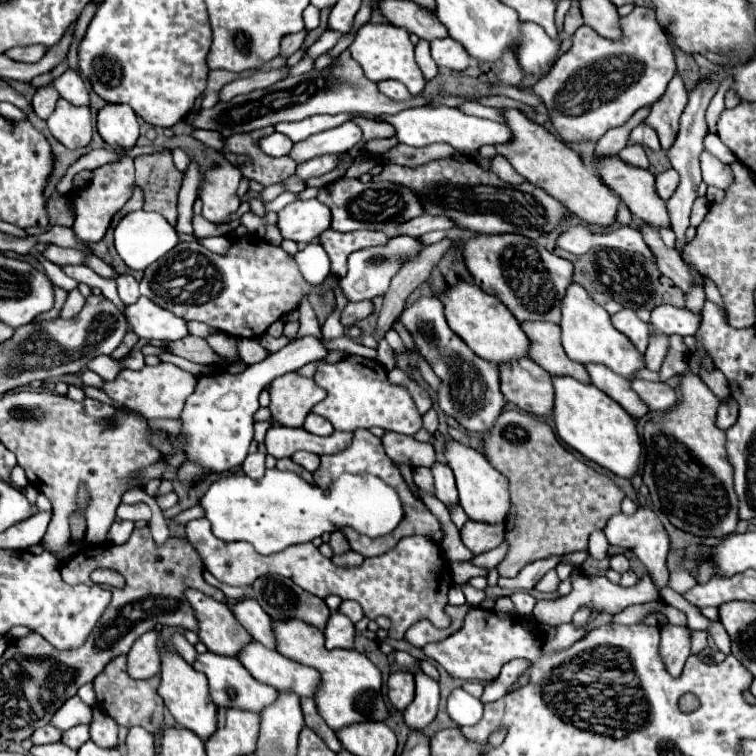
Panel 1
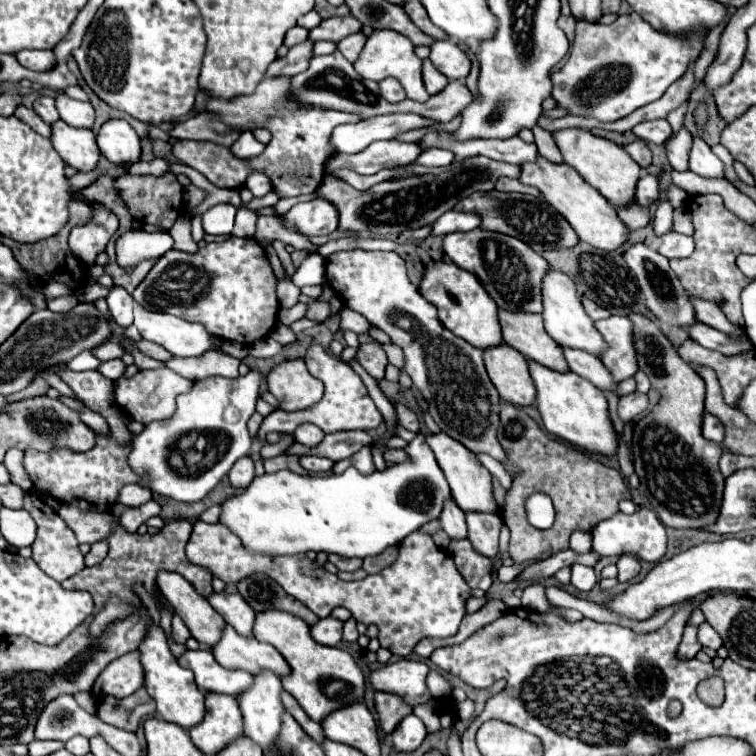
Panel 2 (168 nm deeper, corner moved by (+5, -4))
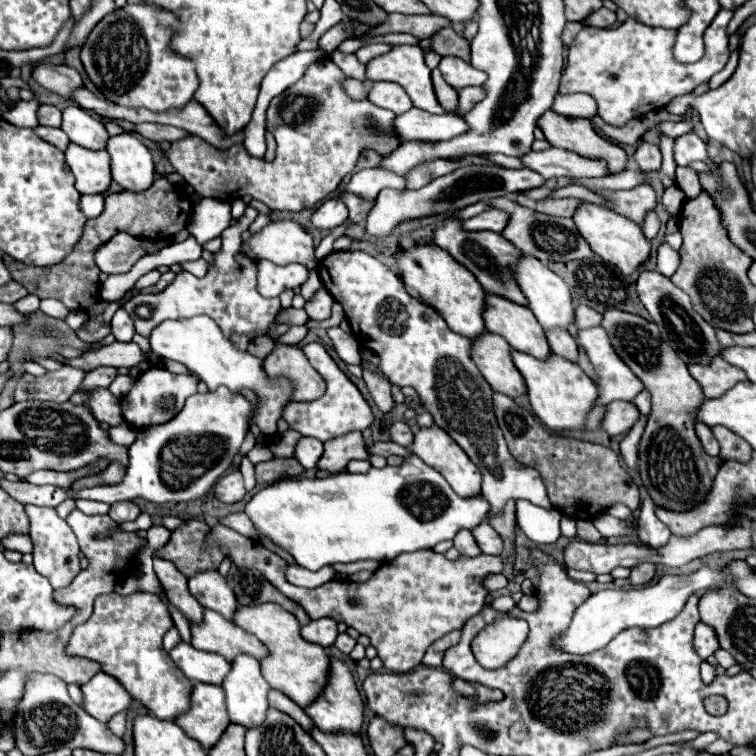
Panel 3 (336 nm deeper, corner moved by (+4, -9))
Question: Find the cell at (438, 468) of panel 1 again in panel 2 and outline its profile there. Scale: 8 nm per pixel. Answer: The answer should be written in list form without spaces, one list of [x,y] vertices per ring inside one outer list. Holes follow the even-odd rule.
[[[453,499],[445,503],[443,513],[441,513],[441,529],[451,537],[451,539],[465,539],[467,537],[467,523],[465,523],[465,513],[457,507]]]

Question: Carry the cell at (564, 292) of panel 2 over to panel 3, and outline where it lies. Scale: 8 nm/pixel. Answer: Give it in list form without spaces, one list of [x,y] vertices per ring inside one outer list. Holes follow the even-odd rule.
[[[526,256],[518,262],[516,270],[516,282],[522,288],[524,296],[530,302],[530,310],[534,312],[536,320],[540,322],[540,326],[546,328],[566,328],[570,330],[570,326],[576,326],[576,314],[574,314],[574,306],[572,306],[572,296],[570,296],[570,288],[568,284],[550,268],[546,268],[540,260],[536,260],[534,256]]]

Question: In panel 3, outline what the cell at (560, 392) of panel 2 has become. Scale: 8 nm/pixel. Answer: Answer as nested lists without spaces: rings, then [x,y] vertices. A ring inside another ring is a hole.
[[[512,352],[512,360],[526,380],[528,400],[532,404],[534,414],[548,430],[560,432],[560,430],[586,428],[586,418],[588,418],[588,412],[594,408],[598,388],[578,364],[570,364],[568,360],[562,360],[556,354],[552,354],[548,360],[538,360],[522,352]]]

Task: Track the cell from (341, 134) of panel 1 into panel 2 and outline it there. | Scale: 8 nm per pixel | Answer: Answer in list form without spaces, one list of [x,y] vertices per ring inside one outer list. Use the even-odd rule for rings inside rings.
[[[393,113],[393,115],[381,115],[373,119],[363,119],[353,125],[339,125],[333,131],[333,147],[339,153],[359,153],[365,147],[369,147],[373,141],[379,139],[395,139],[397,135],[411,131],[411,129],[423,129],[431,127],[435,121],[421,117],[417,113]]]

